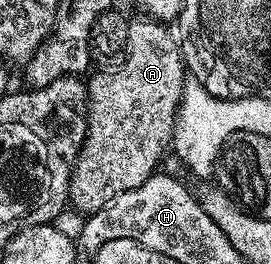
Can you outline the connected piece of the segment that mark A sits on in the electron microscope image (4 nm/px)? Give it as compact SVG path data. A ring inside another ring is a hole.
M142 17L136 21L128 22L129 37L127 38L127 54L125 58L118 64L120 65L116 71L107 71L111 69L99 69L92 79L86 80L87 85L87 126L81 135L81 142L77 147L77 154L74 163L71 165L71 184L69 185L69 203L75 211L79 213L92 213L101 209L103 206L109 205L118 194L129 193L133 189L156 174L157 168L160 166L161 160L164 158L165 150L163 146L167 143L167 138L171 135L171 130L176 130L177 116L179 114L179 103L183 100L183 84L185 82L185 66L183 56L180 54L180 44L177 42L176 36L166 31L162 22L156 21L150 17Z

